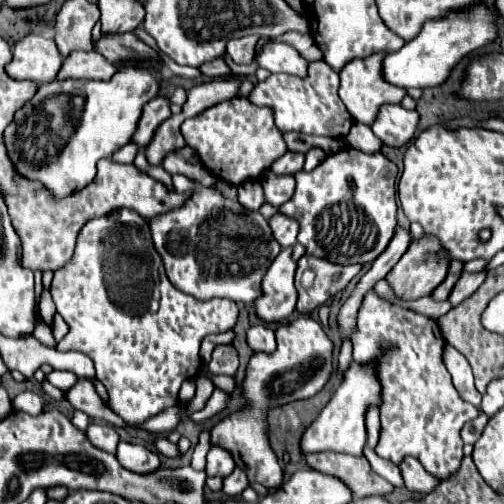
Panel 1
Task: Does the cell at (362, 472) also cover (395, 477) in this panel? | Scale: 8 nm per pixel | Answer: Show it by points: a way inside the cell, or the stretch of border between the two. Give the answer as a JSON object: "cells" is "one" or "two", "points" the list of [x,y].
{"cells":"two","points":[[363,454],[371,463],[372,471],[375,471],[386,481],[389,481],[395,488]]}

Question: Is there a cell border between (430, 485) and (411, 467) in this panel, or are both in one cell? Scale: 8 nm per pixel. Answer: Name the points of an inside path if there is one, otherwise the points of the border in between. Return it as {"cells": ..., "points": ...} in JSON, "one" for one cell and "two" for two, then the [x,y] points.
{"cells":"one","points":[[420,474]]}

